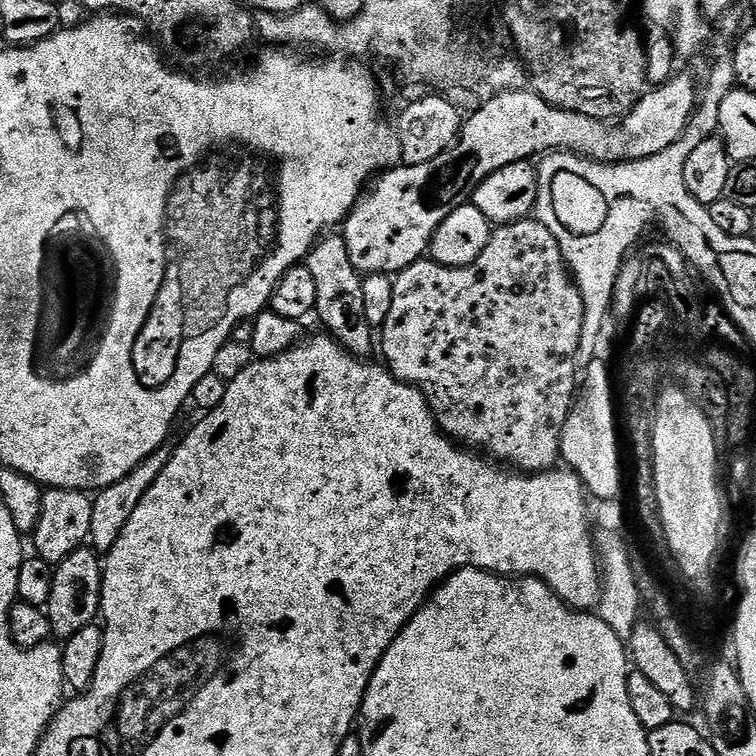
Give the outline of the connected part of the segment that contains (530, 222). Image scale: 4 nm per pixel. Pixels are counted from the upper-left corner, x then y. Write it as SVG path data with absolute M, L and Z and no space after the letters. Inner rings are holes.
M535 218L519 220L513 224L501 224L493 231L490 242L486 242L486 250L482 250L482 254L478 254L478 258L470 266L447 268L436 260L425 258L396 273L392 285L394 299L384 327L378 332L378 348L379 351L380 348L384 351L382 360L388 371L397 376L403 384L411 385L424 396L440 431L465 449L479 450L493 461L506 462L509 469L521 474L535 474L555 469L561 459L560 439L564 423L572 412L572 405L578 395L576 351L582 338L584 303L580 297L580 289L570 279L569 269L565 265L564 255L554 234L550 234L544 223Z

